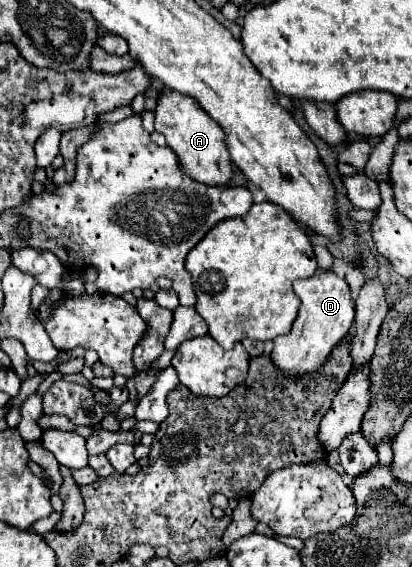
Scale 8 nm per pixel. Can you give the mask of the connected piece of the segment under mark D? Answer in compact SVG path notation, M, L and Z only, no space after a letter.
M319 269L309 279L297 279L293 283L293 289L301 299L299 315L287 335L279 335L273 339L275 347L271 357L273 363L277 367L283 367L287 375L301 377L321 367L321 363L327 359L329 351L333 349L333 343L341 341L351 331L355 321L355 303L347 281L337 277L333 271Z

